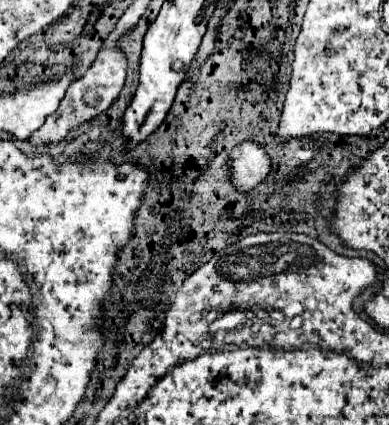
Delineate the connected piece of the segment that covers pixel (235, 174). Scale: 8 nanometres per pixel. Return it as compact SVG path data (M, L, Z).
M244 142L230 154L232 184L238 190L256 188L270 172L270 156L256 144Z

